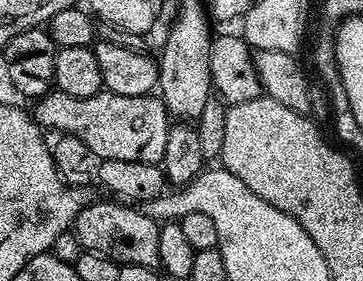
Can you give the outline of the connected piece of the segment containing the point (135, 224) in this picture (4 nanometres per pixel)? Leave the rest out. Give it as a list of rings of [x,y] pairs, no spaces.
[[[117,199],[106,201],[91,200],[78,212],[72,232],[88,253],[99,253],[119,265],[140,263],[141,265],[158,265],[158,230],[159,222],[148,215],[140,215],[133,204],[123,203]]]

